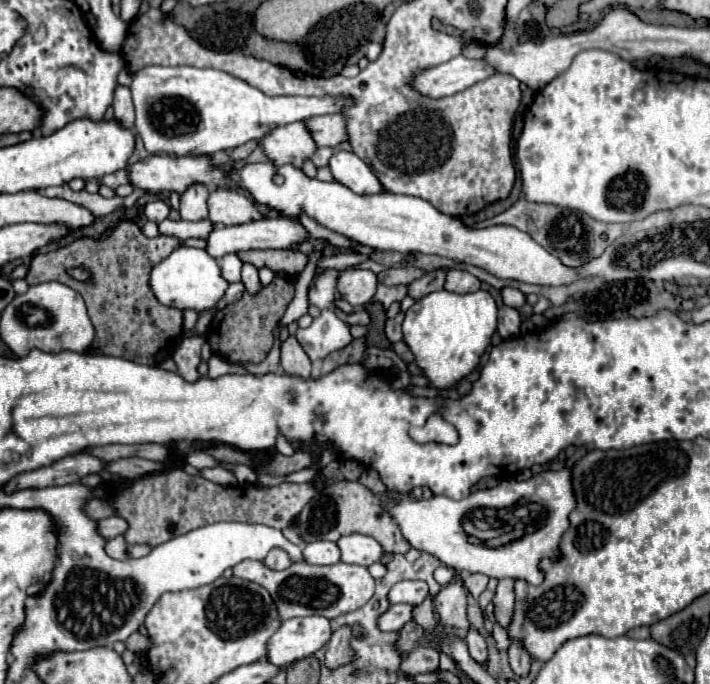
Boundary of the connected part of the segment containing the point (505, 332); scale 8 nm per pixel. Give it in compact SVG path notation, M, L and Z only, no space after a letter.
M507 306L507 312L499 312L499 328L497 328L499 336L503 340L509 340L513 336L521 334L521 316L515 308Z

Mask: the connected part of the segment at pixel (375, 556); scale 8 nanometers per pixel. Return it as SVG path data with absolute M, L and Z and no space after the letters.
M351 534L339 538L337 546L341 548L341 562L345 564L359 564L359 566L371 566L381 560L385 550L377 540L363 534Z

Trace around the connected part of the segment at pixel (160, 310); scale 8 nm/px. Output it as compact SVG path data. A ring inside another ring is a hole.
M125 220L119 222L119 226L107 240L77 238L71 244L57 248L55 252L37 254L31 260L31 270L25 280L31 286L57 280L83 296L89 310L89 318L95 326L95 340L89 346L87 354L117 356L149 366L161 364L175 352L177 344L183 338L183 312L161 304L153 296L149 272L161 260L165 260L165 256L169 256L179 244L181 240L173 236L147 238L135 222ZM75 264L87 266L91 270L93 282L77 282L69 278L67 268Z

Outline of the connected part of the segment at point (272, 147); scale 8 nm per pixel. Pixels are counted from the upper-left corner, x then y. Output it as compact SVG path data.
M303 122L277 126L265 132L265 136L259 140L259 146L265 154L265 160L275 168L281 168L281 164L303 168L303 162L311 160L317 152L317 142Z

